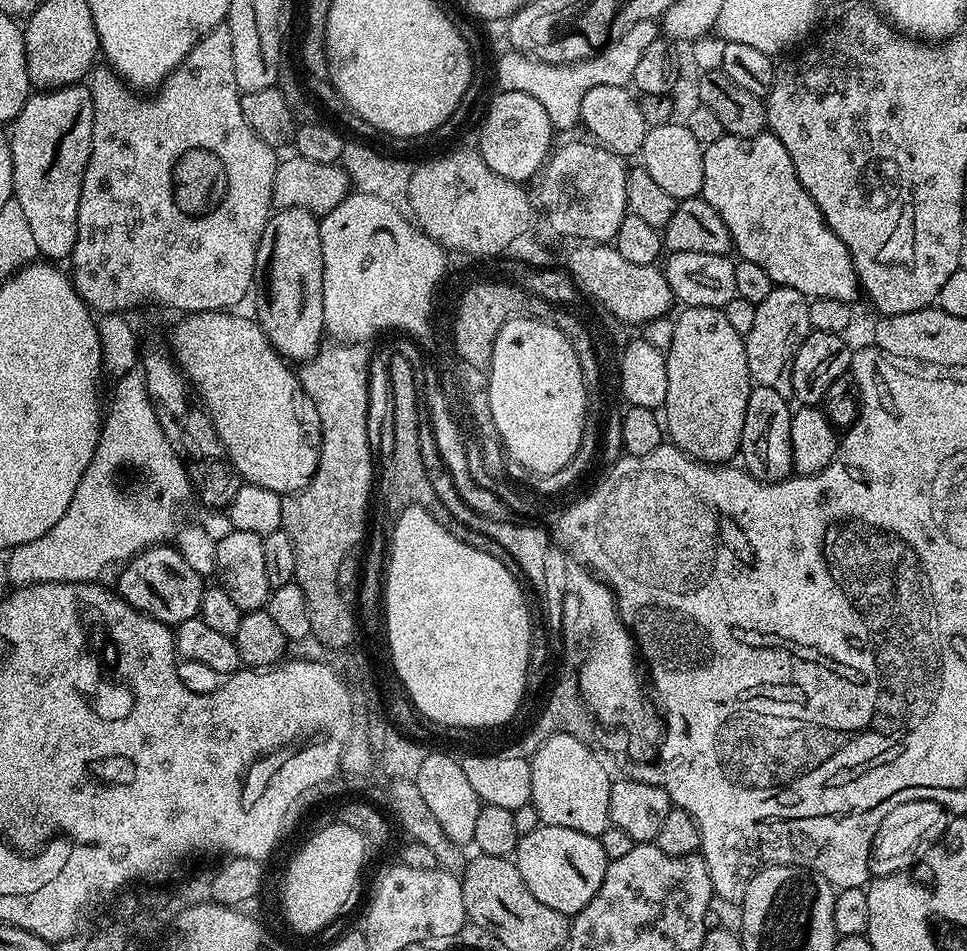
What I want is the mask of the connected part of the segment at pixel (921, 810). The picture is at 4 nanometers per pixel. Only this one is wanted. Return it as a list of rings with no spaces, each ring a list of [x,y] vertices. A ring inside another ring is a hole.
[[[933,800],[902,802],[902,806],[894,806],[894,810],[882,818],[882,826],[878,826],[878,834],[870,846],[869,873],[873,877],[892,876],[896,872],[911,869],[929,851],[927,848],[931,844],[936,846],[941,843],[948,831],[949,819],[948,809]]]

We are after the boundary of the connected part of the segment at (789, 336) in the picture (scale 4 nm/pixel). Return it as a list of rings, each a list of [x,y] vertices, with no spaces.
[[[773,287],[766,302],[756,305],[754,326],[750,329],[750,334],[744,337],[749,377],[756,384],[770,386],[770,390],[787,397],[792,396],[794,354],[798,354],[798,346],[802,346],[802,342],[812,331],[808,302],[809,297],[803,296],[798,290]]]

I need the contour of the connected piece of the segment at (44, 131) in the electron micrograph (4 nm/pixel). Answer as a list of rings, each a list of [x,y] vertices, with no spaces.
[[[87,83],[68,84],[65,88],[49,88],[36,90],[29,95],[28,100],[22,106],[22,110],[16,115],[10,124],[10,143],[12,145],[12,194],[14,203],[22,206],[26,219],[30,225],[30,231],[34,233],[34,243],[37,244],[40,256],[52,262],[67,261],[74,250],[74,242],[78,238],[78,202],[82,194],[82,178],[86,166],[90,162],[90,150],[94,142],[94,102],[92,101],[92,89]]]

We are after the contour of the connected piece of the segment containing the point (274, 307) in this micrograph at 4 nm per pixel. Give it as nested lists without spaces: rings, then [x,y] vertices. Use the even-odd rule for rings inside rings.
[[[281,208],[269,216],[260,245],[256,251],[256,267],[259,279],[264,279],[260,292],[264,301],[260,304],[258,323],[272,347],[289,362],[307,362],[315,358],[326,340],[324,327],[324,263],[322,262],[322,238],[320,220],[305,208]]]

